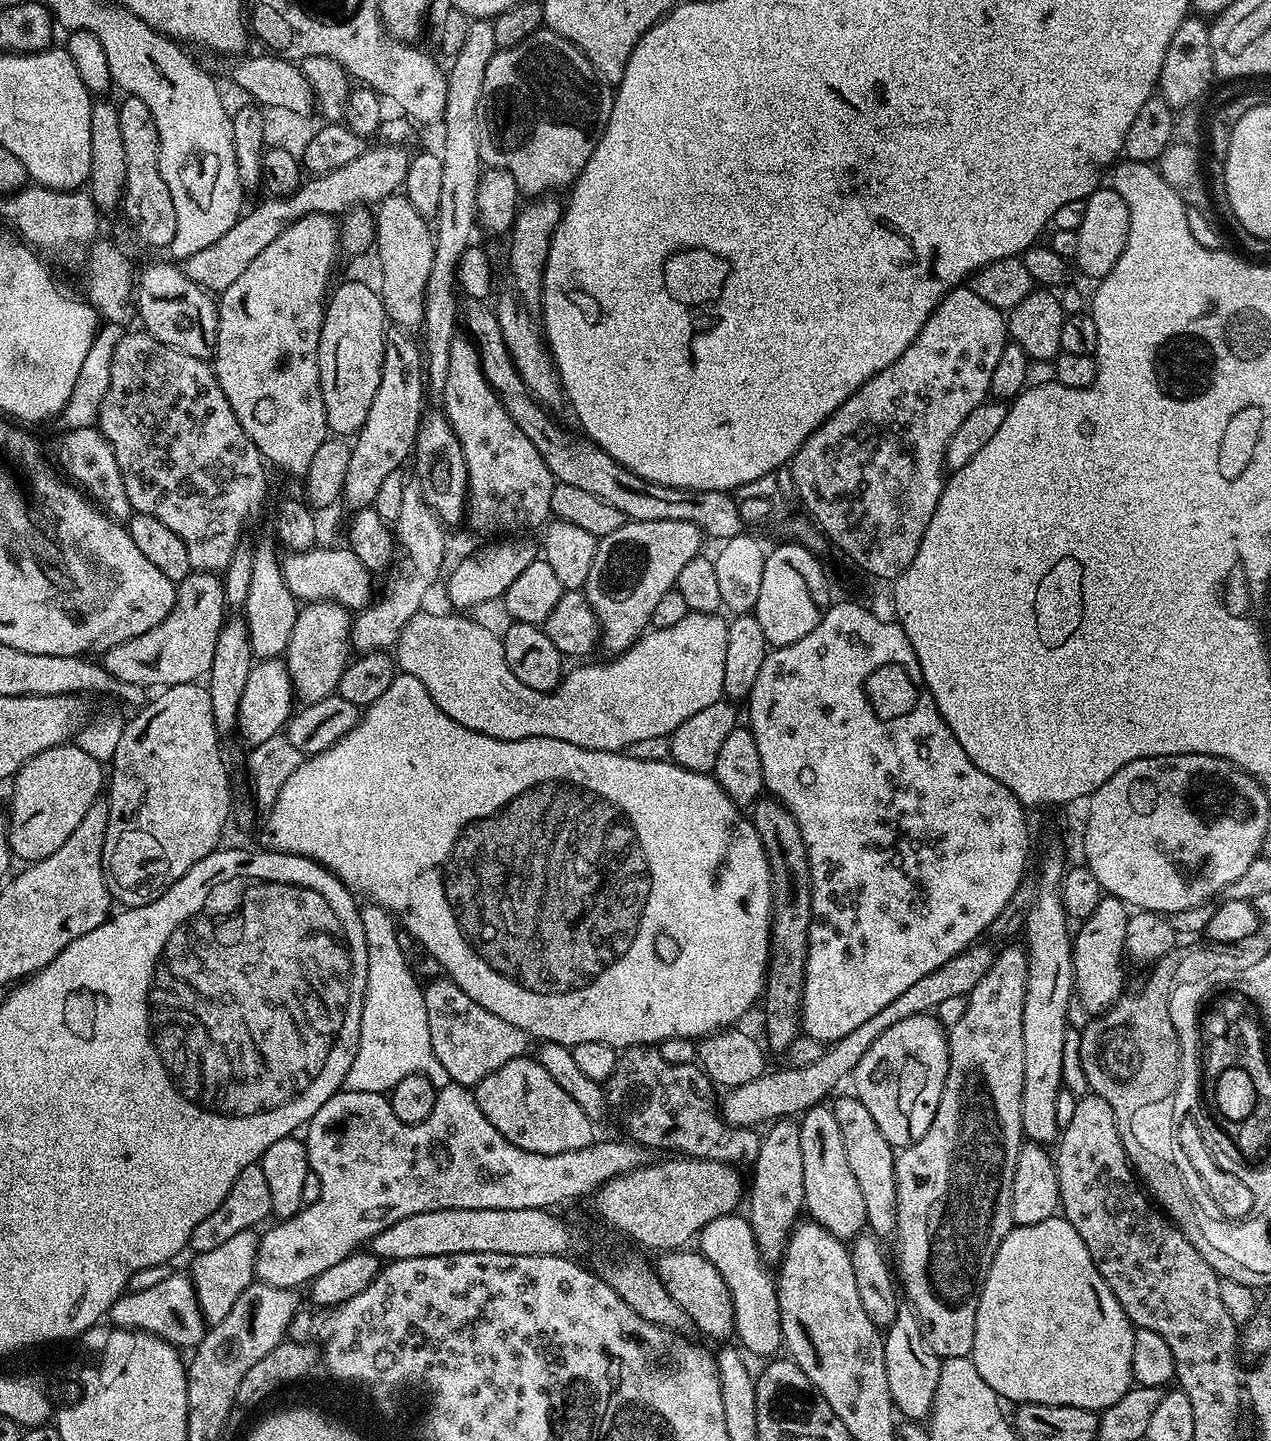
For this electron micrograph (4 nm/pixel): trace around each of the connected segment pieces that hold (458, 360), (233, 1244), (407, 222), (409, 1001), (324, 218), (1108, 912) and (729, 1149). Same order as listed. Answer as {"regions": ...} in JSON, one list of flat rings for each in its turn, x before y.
{"regions":[[[454,339,450,346,450,370,446,373,446,386,442,393,442,411,466,458,466,524,474,531,481,532,484,538,524,534,530,530,527,528,539,529,549,519,552,510,552,471,546,462,542,462,542,454,534,450,530,438,526,438,526,434,514,426,514,418,506,414,502,402,486,382,480,355,476,353,471,339,463,339]],[[255,1231,239,1232,234,1238,222,1242,215,1250,193,1255,192,1272,190,1279,196,1287,196,1297,200,1303,200,1309,204,1311,205,1321,209,1325,222,1322,226,1314,230,1314,230,1306,238,1302,238,1294,246,1290,256,1280,256,1255,260,1245,260,1236]],[[403,194,387,196,381,200,374,212,376,222,376,242,374,253,380,259,380,284,378,291,380,301,384,304,384,315,389,321,395,322,399,327,416,330,424,323,424,295,430,278,430,266,434,266,434,239,433,229,429,221,408,201]],[[368,902,361,907,362,930,366,934,368,977,362,1006,362,1026,358,1054,344,1079,344,1088,350,1092,391,1093,402,1078,415,1072,428,1076,439,1090,450,1082,442,1062,434,1058,430,1046,430,1026,426,1022,426,1002,421,981,407,969,398,950,398,924,391,912]],[[315,212,309,216,298,218,289,228,284,228,254,262,250,262,250,267,238,277,232,285,226,286,226,290,219,293,216,313,218,314,218,342,216,343,216,354,214,357,214,371,216,381,222,386,222,394,226,394,226,402,234,410,242,430,254,442,254,446,260,455,264,457,269,465,277,464,284,472,296,478,302,478,310,470,310,464,314,459,314,453,318,451,318,446,329,439,328,419,326,418,326,406,322,402,322,386,320,385,320,367,318,366,318,342,320,341,320,327,324,321,324,310,326,301,330,295,330,285,332,280,332,267,336,264,336,252,341,251,340,247,340,229,337,221,329,213]],[[1105,895,1098,902,1098,906,1094,906,1094,914,1090,914,1079,925,1080,928,1075,929,1074,939,1072,941,1072,974,1074,977,1074,996,1086,1011,1092,1012,1088,1014,1099,1014,1108,1011,1117,1000,1120,999,1125,991,1124,985,1124,968,1126,964,1126,956,1124,943,1126,942,1126,922,1130,915,1129,905,1116,896]],[[637,1046,627,1049,617,1059,616,1069,612,1071,612,1077,606,1081,606,1088,608,1088,608,1104,616,1111,616,1116,620,1119,620,1124,624,1127,623,1135,627,1137,629,1141,637,1144,643,1144,645,1148,653,1150,659,1150,659,1148,669,1148,669,1153,683,1154,688,1158,695,1158,698,1160,719,1160,723,1164,730,1164,733,1166,739,1165,739,1160,745,1160,745,1162,751,1161,755,1157,756,1152,760,1149,760,1136,751,1128,733,1128,725,1124,721,1117,718,1115,717,1105,712,1104,712,1091,714,1091,714,1085,711,1080,704,1074,704,1069,697,1066,695,1063,690,1064,669,1064,665,1063,665,1060,661,1058,659,1051,652,1046]]]}

